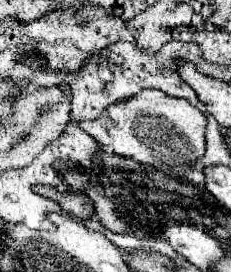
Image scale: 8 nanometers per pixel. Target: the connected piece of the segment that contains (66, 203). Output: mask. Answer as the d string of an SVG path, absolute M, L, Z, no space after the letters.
M34 185L32 187L34 193L40 193L42 197L48 197L48 199L54 199L64 211L80 217L80 219L86 219L92 215L92 201L84 195L84 193L72 193L72 191L58 191L50 185Z

